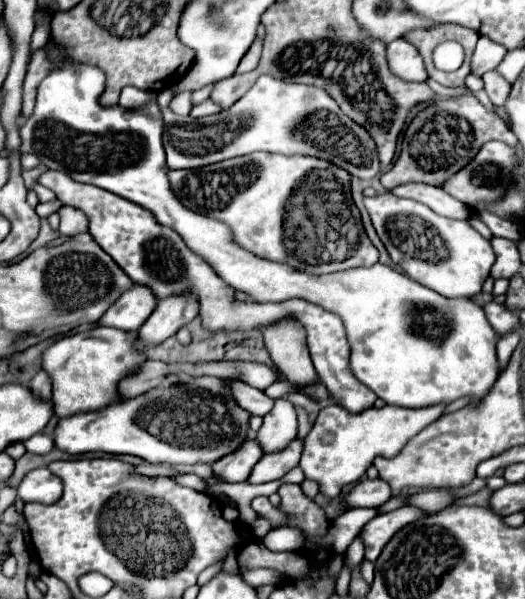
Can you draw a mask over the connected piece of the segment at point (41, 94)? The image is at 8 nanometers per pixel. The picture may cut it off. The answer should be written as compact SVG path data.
M52 38L46 46L52 70L40 82L36 108L20 128L20 154L36 154L50 170L64 172L76 182L94 184L150 210L158 224L178 232L186 246L200 254L230 288L248 294L254 302L304 298L340 314L352 348L350 366L354 376L386 404L422 408L462 396L480 400L492 388L500 374L496 332L480 304L472 298L442 298L438 292L382 264L310 276L288 264L250 254L234 242L232 230L224 222L192 212L174 194L168 182L162 146L164 120L158 102L150 100L132 110L118 104L102 106L104 72L90 64L72 62Z

